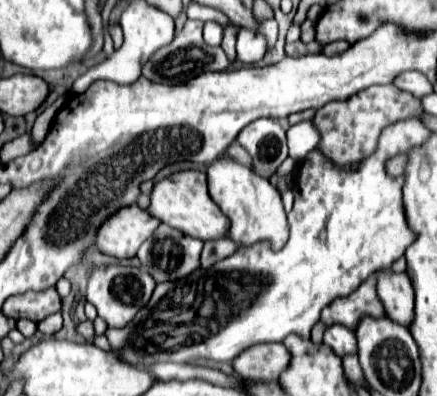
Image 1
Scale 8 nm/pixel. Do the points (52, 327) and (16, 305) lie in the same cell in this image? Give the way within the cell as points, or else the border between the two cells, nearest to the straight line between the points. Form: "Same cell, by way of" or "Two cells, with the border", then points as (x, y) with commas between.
Two cells, with the border (38, 323), (41, 322), (41, 320), (47, 318), (47, 316), (60, 313)

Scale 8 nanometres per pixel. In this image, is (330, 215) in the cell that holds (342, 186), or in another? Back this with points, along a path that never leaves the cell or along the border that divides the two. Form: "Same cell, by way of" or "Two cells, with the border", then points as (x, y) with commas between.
Same cell, by way of (345, 206)

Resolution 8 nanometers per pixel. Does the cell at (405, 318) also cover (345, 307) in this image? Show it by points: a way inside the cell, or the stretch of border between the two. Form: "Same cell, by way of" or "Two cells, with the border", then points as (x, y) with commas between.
Two cells, with the border (379, 273), (377, 277), (378, 282), (376, 289), (378, 297), (381, 299), (382, 305), (384, 306), (386, 315)

